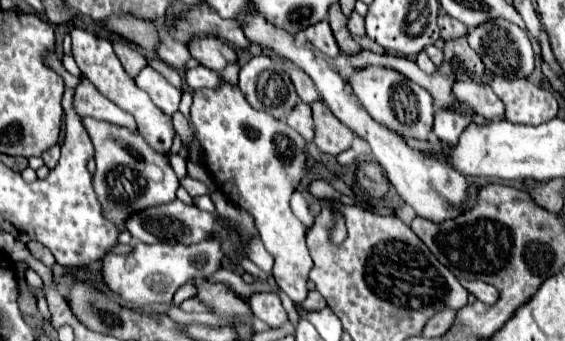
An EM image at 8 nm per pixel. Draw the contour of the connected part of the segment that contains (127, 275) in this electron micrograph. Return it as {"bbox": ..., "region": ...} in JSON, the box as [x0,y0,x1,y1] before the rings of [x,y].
{"bbox":[102,236,226,308],"region":[[[216,236],[212,240],[204,240],[200,244],[194,246],[184,246],[184,244],[176,244],[176,246],[168,246],[168,244],[144,244],[138,242],[134,246],[132,252],[128,254],[106,254],[102,258],[102,284],[118,294],[124,302],[128,302],[132,308],[144,308],[144,306],[152,306],[152,304],[170,304],[174,292],[184,286],[186,282],[194,280],[194,278],[208,278],[212,276],[216,270],[222,268],[222,262],[226,258],[226,252],[222,250],[222,240],[218,240]]]}

